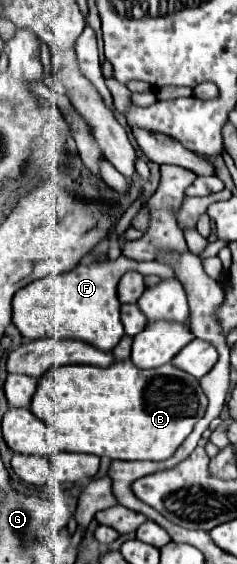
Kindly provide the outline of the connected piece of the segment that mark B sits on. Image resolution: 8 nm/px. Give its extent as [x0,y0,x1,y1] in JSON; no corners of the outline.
[31,359,207,461]

